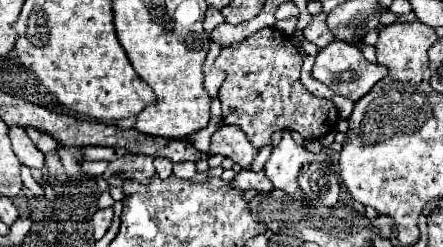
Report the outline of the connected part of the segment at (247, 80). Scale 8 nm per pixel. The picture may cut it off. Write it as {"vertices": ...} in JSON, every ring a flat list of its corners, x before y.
{"vertices":[[263,28,233,46,225,46,215,66,227,72,219,88,225,124,243,128,251,144,261,148,271,142,273,132,291,130,305,140,319,140,335,128,335,104,313,96,299,80,303,58,291,40,277,28]]}

